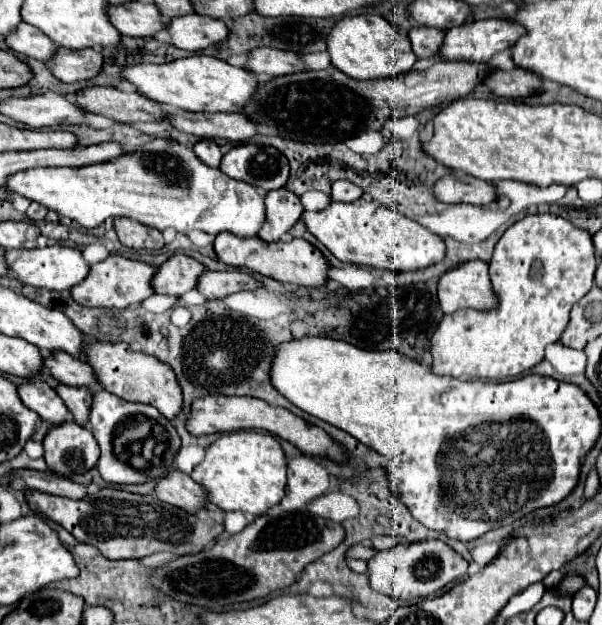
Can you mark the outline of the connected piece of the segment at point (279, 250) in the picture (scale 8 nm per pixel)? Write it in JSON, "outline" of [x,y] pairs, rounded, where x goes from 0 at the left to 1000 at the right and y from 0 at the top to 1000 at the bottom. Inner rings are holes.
{"outline":[[[369,373],[355,382],[355,402],[362,408],[365,418],[372,418],[375,424],[389,424],[389,427],[402,427],[412,434],[425,434],[439,443],[452,443],[465,453],[475,456],[505,456],[505,459],[532,459],[545,450],[545,418],[538,414],[538,408],[515,392],[505,382],[465,382],[455,389],[442,389],[429,379],[422,382],[402,382],[395,376],[382,376],[382,373]]]}

